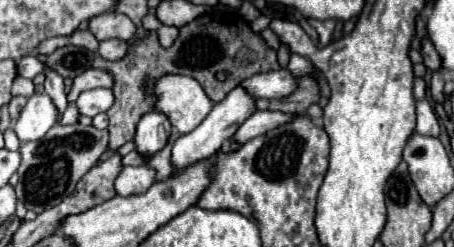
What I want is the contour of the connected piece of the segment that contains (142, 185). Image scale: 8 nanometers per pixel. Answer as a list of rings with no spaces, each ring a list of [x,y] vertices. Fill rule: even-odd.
[[[124,166],[116,178],[116,192],[120,196],[132,196],[146,192],[156,182],[156,170],[150,166]]]

